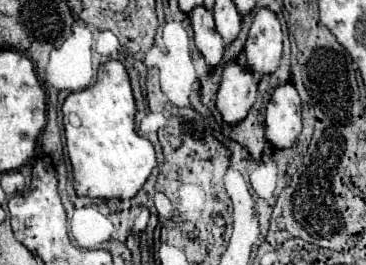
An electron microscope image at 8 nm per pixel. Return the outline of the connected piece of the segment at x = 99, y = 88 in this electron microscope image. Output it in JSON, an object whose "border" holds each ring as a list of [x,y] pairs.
{"border":[[[119,60],[101,64],[93,86],[65,98],[63,126],[77,196],[133,198],[157,164],[151,142],[135,132],[135,100],[129,76]]]}

